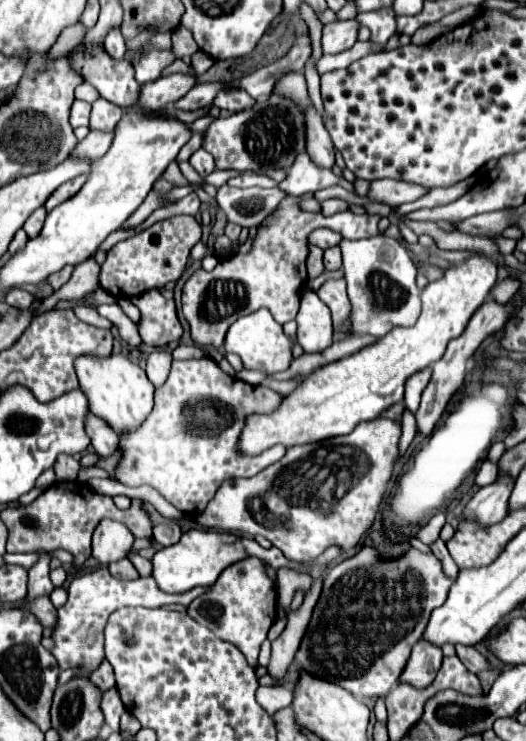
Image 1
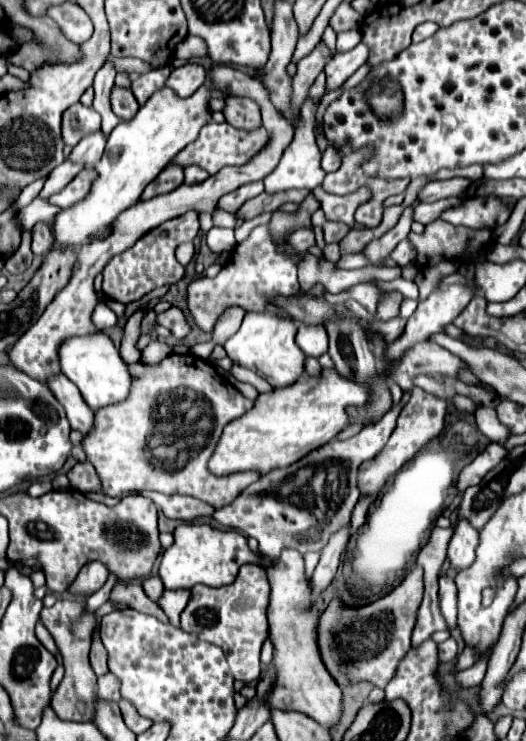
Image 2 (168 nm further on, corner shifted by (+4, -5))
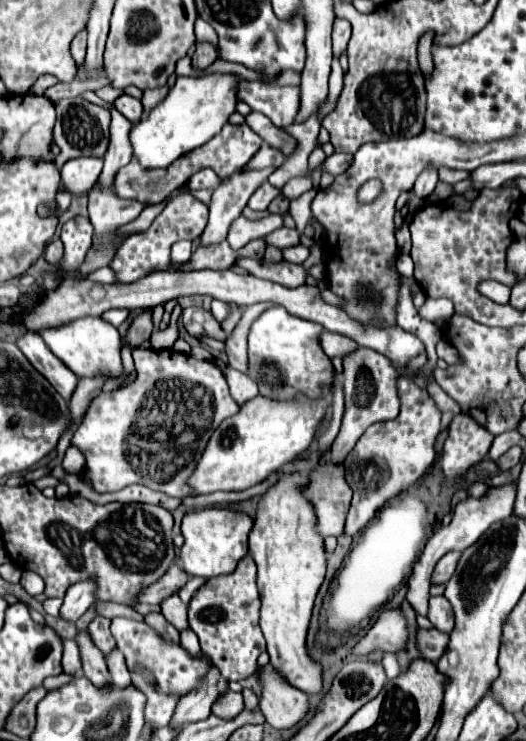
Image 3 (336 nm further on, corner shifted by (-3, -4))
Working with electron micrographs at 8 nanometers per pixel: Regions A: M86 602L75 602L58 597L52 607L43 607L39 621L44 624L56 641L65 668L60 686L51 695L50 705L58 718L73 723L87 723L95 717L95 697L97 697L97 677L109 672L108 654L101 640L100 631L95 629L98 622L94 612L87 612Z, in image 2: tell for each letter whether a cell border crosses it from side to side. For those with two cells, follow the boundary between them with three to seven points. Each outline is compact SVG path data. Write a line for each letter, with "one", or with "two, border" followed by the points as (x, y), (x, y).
A: two, border (94, 628), (90, 634), (88, 660), (96, 677)

